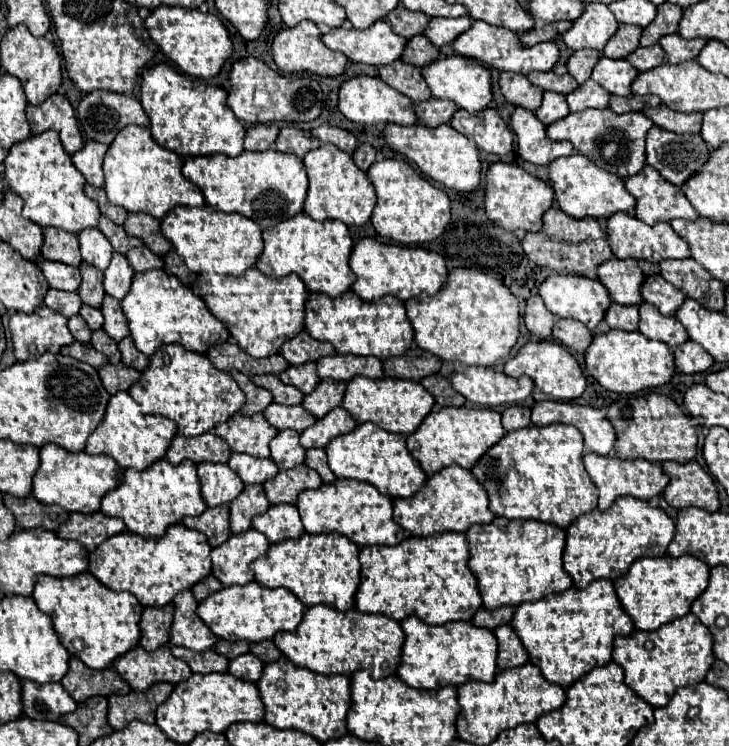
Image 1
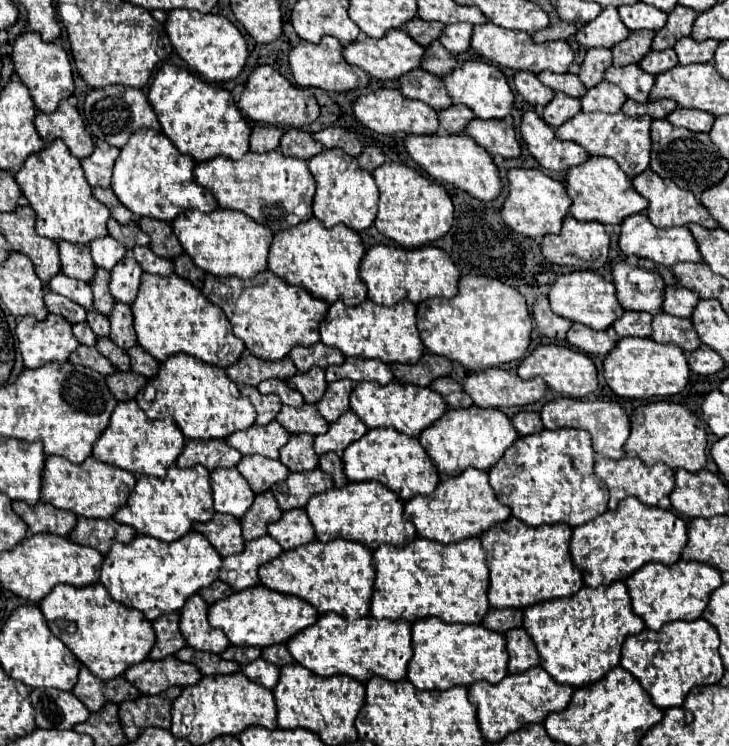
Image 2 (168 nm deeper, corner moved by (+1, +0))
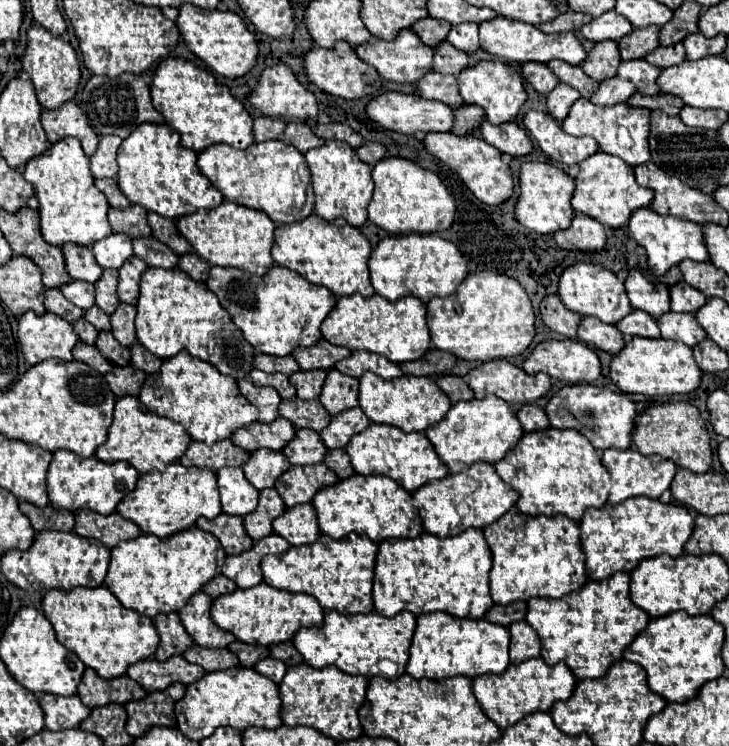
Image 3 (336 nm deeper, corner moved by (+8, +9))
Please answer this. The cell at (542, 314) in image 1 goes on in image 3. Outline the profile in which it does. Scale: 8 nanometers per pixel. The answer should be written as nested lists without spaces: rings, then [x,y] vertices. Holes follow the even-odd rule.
[[[548,295],[540,305],[540,313],[542,313],[542,321],[552,331],[556,331],[564,337],[576,337],[578,321],[582,321],[582,317],[578,313],[566,309],[558,295]]]

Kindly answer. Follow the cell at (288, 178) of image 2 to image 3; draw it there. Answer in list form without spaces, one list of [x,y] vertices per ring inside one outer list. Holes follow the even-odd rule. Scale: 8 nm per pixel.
[[[278,139],[254,143],[246,151],[218,143],[198,155],[200,171],[214,183],[216,189],[222,191],[228,201],[264,211],[278,225],[302,221],[314,211],[314,193],[312,187],[302,181],[302,165],[304,155]]]

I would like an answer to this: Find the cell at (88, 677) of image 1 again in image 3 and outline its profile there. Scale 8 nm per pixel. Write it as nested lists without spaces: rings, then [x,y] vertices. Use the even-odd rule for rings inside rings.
[[[86,669],[84,677],[78,685],[78,697],[88,705],[90,709],[102,707],[108,703],[120,703],[126,705],[128,701],[138,701],[146,691],[134,683],[134,693],[132,693],[132,679],[130,677],[118,677],[118,679],[102,679],[94,673],[94,669]]]

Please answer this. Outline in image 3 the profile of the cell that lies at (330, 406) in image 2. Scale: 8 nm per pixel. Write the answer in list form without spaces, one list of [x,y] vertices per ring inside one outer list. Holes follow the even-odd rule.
[[[336,369],[328,371],[326,383],[320,393],[320,403],[328,409],[330,415],[342,413],[358,405],[358,379],[342,375]]]

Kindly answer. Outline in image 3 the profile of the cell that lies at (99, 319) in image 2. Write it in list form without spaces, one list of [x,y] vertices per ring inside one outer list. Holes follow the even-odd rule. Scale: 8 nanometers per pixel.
[[[92,307],[84,313],[86,321],[90,321],[98,331],[110,331],[110,317],[100,309],[100,307]]]

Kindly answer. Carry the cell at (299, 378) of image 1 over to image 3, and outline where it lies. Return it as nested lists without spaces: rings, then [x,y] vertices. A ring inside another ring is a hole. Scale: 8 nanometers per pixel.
[[[298,371],[290,375],[290,383],[296,387],[300,399],[316,399],[322,391],[326,371]]]

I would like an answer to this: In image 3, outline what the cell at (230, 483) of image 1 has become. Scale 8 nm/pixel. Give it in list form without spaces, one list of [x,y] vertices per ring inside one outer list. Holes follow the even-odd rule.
[[[226,467],[218,471],[218,487],[222,499],[222,511],[228,515],[244,517],[258,505],[260,491],[254,489],[240,467]]]

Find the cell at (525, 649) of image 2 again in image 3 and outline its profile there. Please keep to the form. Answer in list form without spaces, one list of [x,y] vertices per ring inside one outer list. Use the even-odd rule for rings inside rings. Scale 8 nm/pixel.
[[[526,621],[510,625],[510,635],[510,663],[522,663],[526,659],[540,657],[540,637]]]

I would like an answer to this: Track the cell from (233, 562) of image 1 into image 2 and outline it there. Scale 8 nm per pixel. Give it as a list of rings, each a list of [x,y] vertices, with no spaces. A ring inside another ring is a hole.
[[[271,536],[249,540],[241,554],[223,558],[219,580],[229,584],[233,590],[245,590],[245,588],[257,586],[259,584],[257,568],[277,558],[281,552],[283,548]]]

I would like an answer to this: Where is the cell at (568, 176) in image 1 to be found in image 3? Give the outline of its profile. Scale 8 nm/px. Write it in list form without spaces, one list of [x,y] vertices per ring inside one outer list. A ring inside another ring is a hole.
[[[598,151],[580,163],[580,173],[576,177],[576,191],[572,197],[572,207],[576,213],[584,213],[612,229],[620,229],[628,225],[630,213],[634,209],[650,207],[652,199],[654,199],[654,191],[638,185],[634,179],[634,169],[620,157]]]

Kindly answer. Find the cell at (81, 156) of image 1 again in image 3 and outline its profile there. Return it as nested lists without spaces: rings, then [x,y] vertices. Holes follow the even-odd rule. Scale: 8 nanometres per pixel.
[[[104,135],[100,137],[100,147],[98,151],[90,157],[90,169],[96,179],[104,177],[116,177],[118,175],[118,163],[116,163],[116,153],[120,147],[122,139],[114,135]]]

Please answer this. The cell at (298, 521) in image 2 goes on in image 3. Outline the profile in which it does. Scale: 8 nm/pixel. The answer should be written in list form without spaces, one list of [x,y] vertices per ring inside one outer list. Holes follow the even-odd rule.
[[[312,503],[288,507],[274,523],[274,533],[284,537],[290,545],[304,545],[314,543],[322,533],[318,529],[318,521],[314,517]]]

